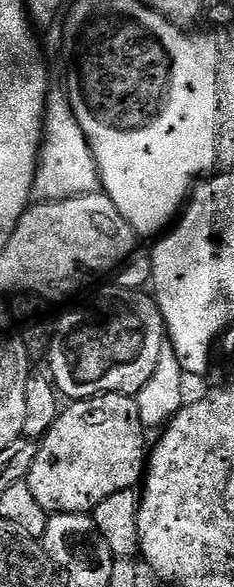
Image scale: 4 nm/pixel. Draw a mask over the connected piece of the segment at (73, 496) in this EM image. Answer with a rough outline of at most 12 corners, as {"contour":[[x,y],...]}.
{"contour":[[128,395],[59,410],[24,481],[85,515],[139,486],[147,432]]}

